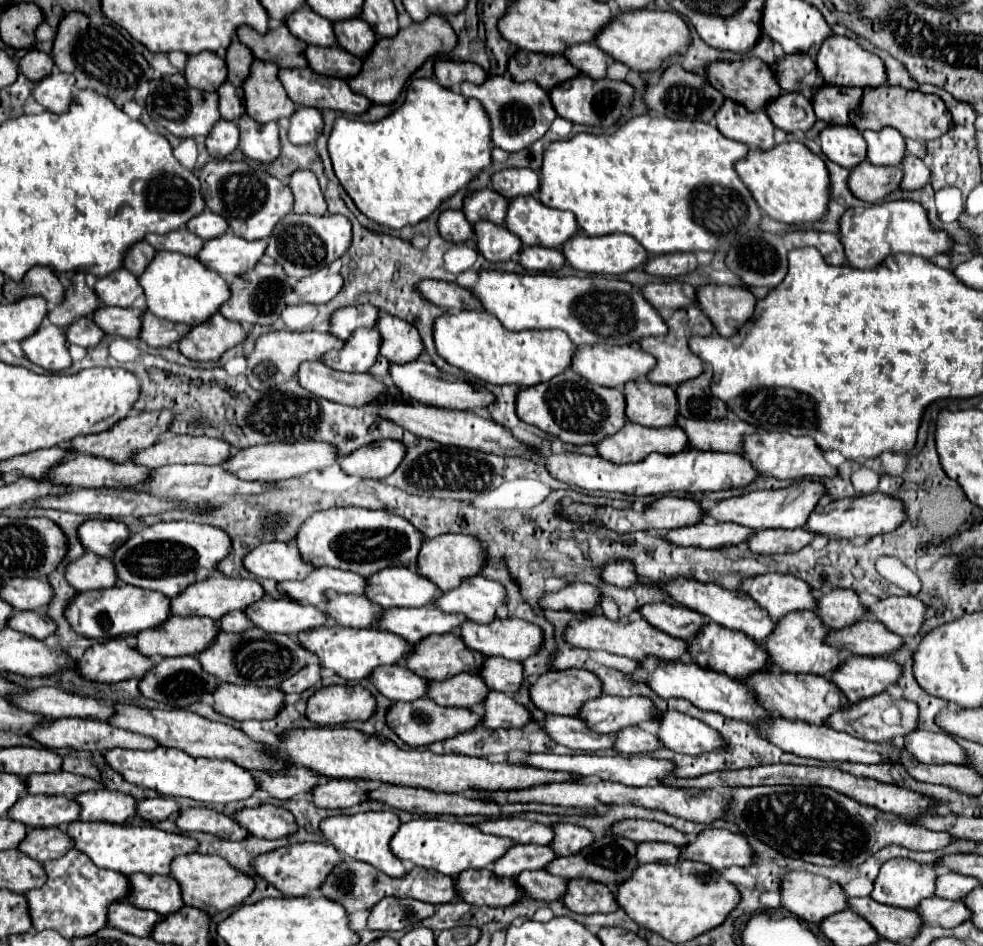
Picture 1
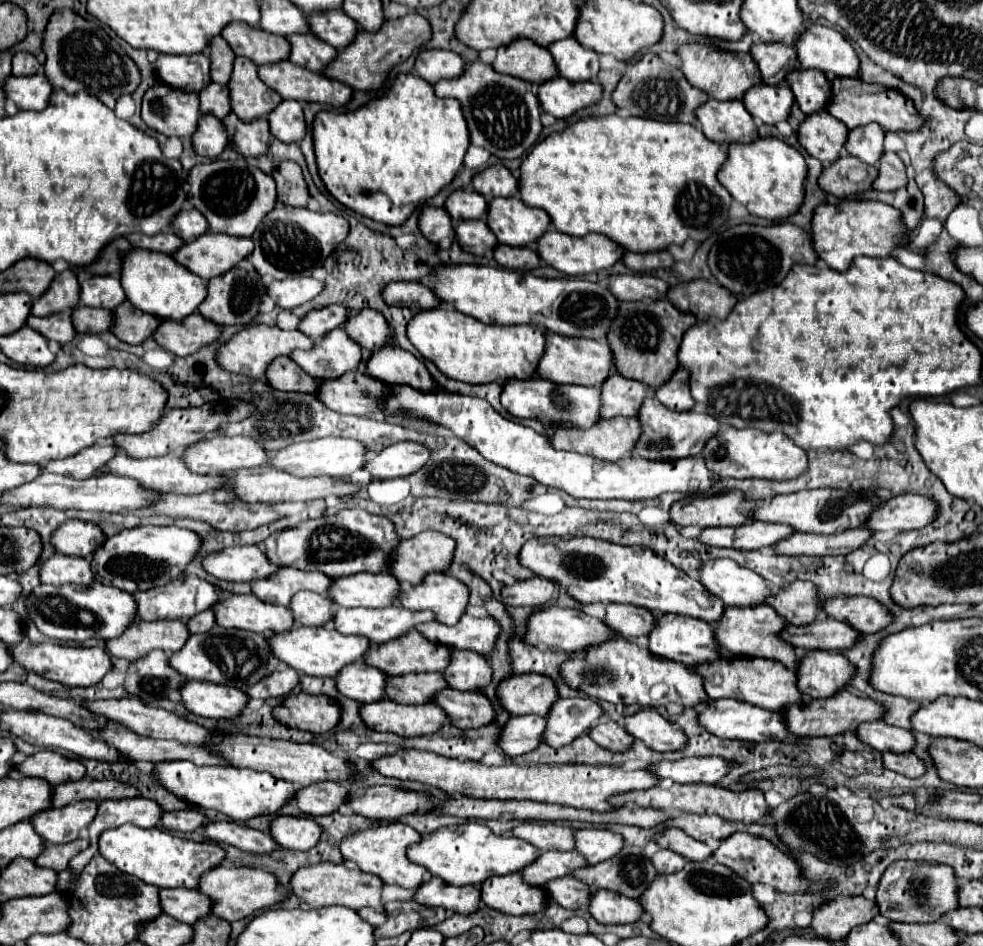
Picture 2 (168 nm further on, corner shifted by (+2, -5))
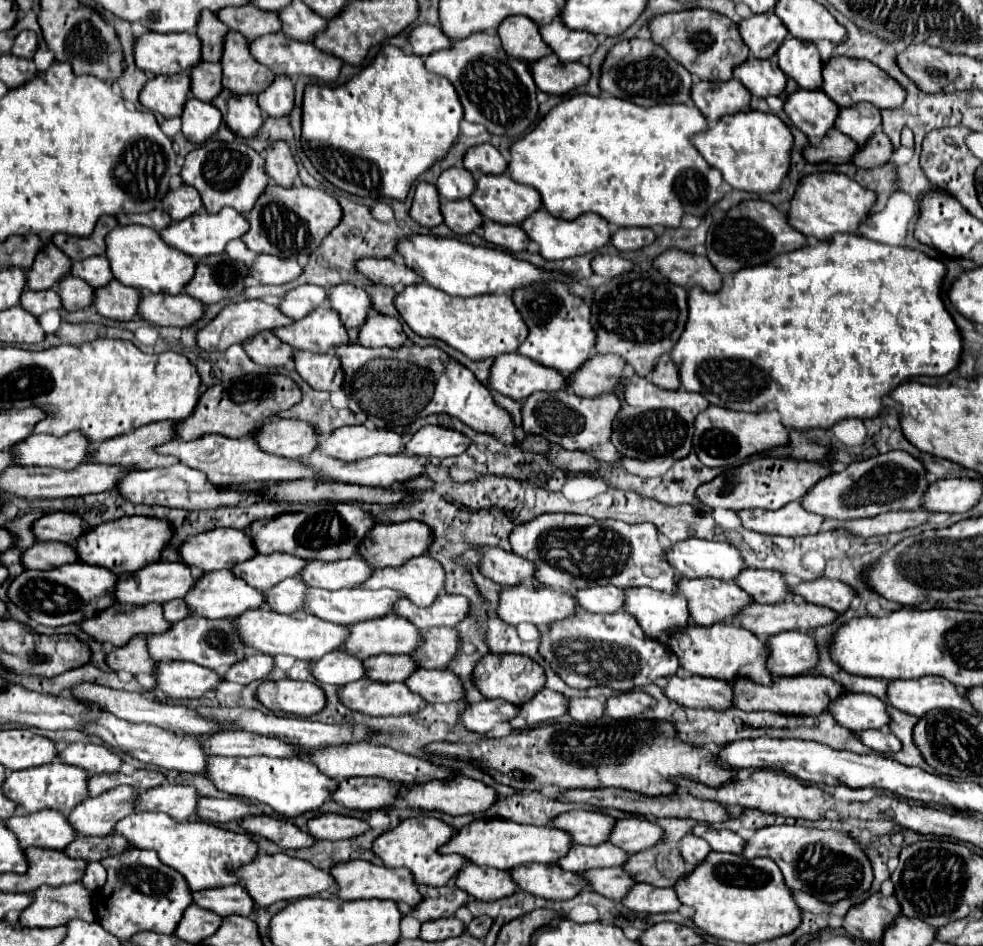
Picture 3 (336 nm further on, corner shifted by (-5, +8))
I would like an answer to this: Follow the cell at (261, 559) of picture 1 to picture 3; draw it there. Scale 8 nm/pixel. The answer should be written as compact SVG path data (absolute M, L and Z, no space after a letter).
M215 528L189 538L179 554L187 566L197 566L205 572L231 570L235 564L251 560L257 550L247 532L235 528Z

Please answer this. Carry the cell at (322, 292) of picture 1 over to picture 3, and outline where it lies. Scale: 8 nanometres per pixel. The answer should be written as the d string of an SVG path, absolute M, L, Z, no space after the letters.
M261 254L251 266L251 276L261 284L289 284L301 276L303 266L297 260Z

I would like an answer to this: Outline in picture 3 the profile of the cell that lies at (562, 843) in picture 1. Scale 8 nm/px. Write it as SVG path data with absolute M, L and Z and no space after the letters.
M621 818L613 826L613 832L609 834L611 844L617 844L617 848L625 848L625 852L635 854L639 850L651 848L655 842L659 842L663 836L661 828L645 818Z

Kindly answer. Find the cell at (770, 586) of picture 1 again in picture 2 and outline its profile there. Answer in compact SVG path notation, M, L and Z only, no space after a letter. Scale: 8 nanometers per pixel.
M710 559L698 573L706 591L718 599L722 597L728 607L762 605L772 593L758 573L740 567L732 559Z

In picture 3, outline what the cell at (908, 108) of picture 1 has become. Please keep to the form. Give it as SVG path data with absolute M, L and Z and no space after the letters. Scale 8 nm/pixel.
M835 56L829 62L825 62L821 90L841 108L851 108L853 104L869 102L885 110L885 108L899 108L905 100L905 88L901 88L901 84L897 84L891 76L881 72L881 68L877 68L867 60L855 60L845 56Z

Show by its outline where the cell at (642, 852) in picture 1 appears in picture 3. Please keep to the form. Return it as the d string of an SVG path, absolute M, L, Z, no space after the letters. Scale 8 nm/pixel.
M687 834L679 842L679 852L681 852L683 860L693 868L701 860L705 860L705 856L711 852L711 846L703 838L697 838L693 834Z

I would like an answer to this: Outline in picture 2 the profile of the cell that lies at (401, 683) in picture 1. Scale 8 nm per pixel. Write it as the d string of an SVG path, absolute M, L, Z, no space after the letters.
M354 661L340 669L334 683L340 695L350 697L358 703L372 703L384 697L384 679L386 675L382 671L372 669L370 665L364 665L360 661Z

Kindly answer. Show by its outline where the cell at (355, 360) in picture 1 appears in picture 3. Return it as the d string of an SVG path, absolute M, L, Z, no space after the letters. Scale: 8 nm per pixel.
M327 304L313 310L303 320L293 322L287 328L275 330L275 336L279 336L285 344L293 346L295 350L309 350L309 352L333 352L337 344L349 344L349 334L345 324L341 324L341 318L333 308Z

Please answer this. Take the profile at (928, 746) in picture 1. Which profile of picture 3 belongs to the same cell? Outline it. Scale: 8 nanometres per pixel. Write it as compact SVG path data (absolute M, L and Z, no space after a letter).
M845 692L839 696L829 712L835 716L835 720L853 730L853 732L863 732L863 730L887 730L889 728L889 712L885 708L885 702L881 702L875 696L869 694L855 694L855 692Z

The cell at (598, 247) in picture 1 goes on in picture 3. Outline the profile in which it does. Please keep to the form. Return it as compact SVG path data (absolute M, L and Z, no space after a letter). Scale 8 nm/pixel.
M543 208L537 210L533 216L529 216L521 228L531 236L533 242L539 244L539 254L545 260L563 260L563 258L573 258L573 256L583 256L589 252L595 252L603 246L609 244L611 240L611 228L607 220L601 220L597 214L585 214L581 220L557 220L555 216L549 216Z

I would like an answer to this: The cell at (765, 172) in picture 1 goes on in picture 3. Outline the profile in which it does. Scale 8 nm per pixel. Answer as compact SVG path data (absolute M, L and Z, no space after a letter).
M757 110L739 112L733 116L723 116L709 132L695 136L695 146L703 158L717 170L721 170L723 180L735 188L755 194L777 192L781 182L787 178L791 168L793 134L789 126L775 114L765 114Z

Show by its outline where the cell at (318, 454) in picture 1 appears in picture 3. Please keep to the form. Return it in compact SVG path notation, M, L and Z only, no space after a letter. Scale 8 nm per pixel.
M343 426L323 436L317 450L337 460L355 462L377 454L399 454L403 452L403 434L391 429L369 428L369 426Z

